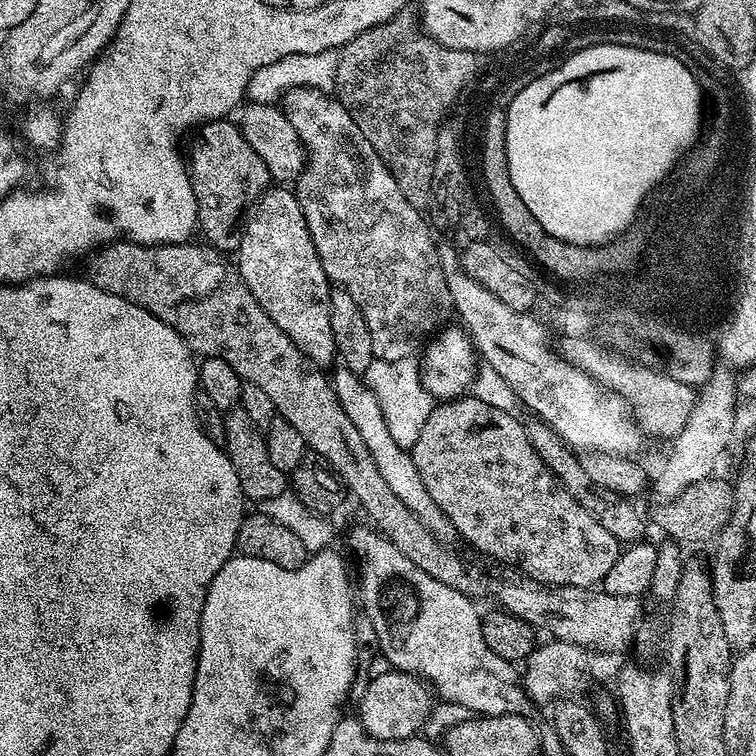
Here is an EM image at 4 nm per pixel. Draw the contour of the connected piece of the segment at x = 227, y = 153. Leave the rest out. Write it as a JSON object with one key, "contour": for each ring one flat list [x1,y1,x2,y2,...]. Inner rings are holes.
{"contour":[[231,119,210,120,199,129,200,137,196,140,196,146,190,156,190,175,192,177,192,189,196,199,196,218,199,231,204,231,203,239,212,247,225,254,232,254,237,251,244,237,244,224,246,213,259,200,261,194,269,187,270,177,266,170,266,162,246,142,239,123]]}

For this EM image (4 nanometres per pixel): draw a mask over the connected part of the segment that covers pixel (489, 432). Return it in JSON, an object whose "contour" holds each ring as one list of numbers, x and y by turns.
{"contour":[[473,394,433,407,418,440,410,449,414,466,430,490,430,498,450,518,457,537,480,552,515,566,524,575,543,584,565,584,590,588,610,574,610,566,621,554,622,544,601,522,575,500,556,479,534,450,523,423,512,412,482,402]]}

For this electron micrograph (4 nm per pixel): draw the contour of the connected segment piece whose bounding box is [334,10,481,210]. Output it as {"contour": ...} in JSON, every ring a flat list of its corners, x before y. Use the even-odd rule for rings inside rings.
{"contour":[[405,10,393,16,385,24,374,26,358,34,349,44,339,49,337,78,334,95,343,108,354,118,358,130,374,146,384,164,394,174,398,190,410,202,410,206,424,210,431,203,431,176,434,174,435,154,432,148,432,124,436,124,449,101,460,91,470,75,481,69,477,53,454,50,433,40,414,19,411,11]]}

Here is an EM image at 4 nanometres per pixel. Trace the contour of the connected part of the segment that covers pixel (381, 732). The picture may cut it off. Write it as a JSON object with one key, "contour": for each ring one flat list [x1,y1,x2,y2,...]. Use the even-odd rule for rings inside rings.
{"contour":[[387,670,380,672,364,688,364,697,360,700,358,719,364,729,374,738,383,740,404,740,407,736,417,735,420,727,428,720,432,712,434,692,425,681,409,672]]}

